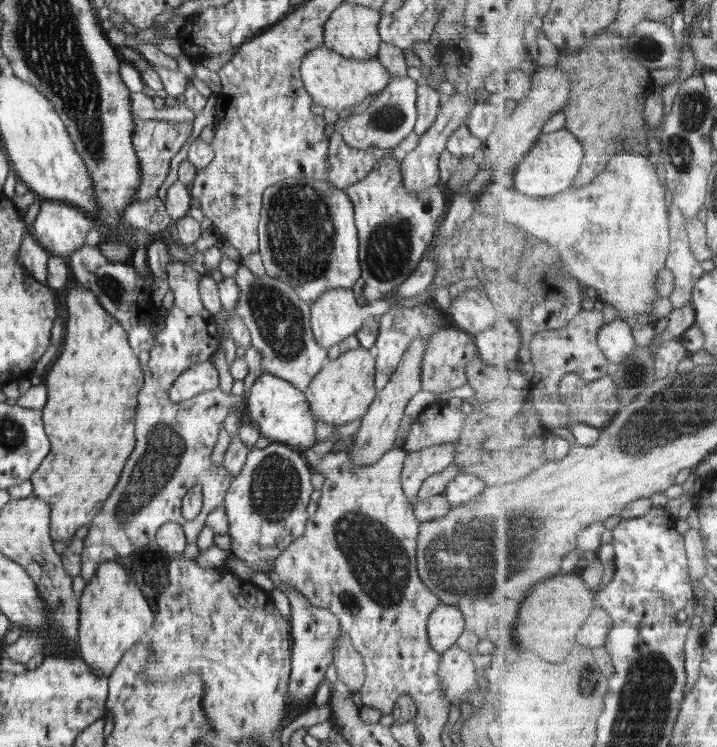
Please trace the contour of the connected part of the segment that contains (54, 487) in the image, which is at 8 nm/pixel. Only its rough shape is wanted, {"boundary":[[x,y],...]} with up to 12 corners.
{"boundary":[[78,286],[31,477],[50,536],[92,523],[136,444],[144,373]]}

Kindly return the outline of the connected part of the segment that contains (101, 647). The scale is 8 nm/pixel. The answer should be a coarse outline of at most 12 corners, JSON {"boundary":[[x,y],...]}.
{"boundary":[[120,564],[98,565],[79,598],[79,652],[109,677],[153,626]]}

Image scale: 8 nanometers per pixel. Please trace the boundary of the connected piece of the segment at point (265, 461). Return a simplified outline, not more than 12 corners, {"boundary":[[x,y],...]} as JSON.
{"boundary":[[301,451],[248,452],[223,505],[228,559],[266,572],[302,536]]}

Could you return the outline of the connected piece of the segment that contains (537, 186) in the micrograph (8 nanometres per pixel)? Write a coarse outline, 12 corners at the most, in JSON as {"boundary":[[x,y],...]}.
{"boundary":[[545,132],[510,182],[530,196],[576,184],[581,138]]}

